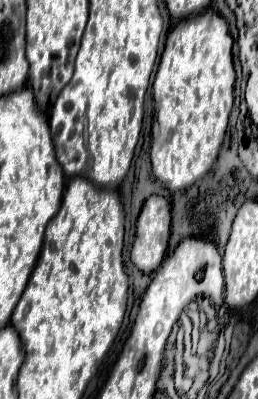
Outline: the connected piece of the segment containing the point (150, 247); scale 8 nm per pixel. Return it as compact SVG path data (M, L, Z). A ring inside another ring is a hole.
M151 195L139 213L135 243L131 249L133 265L143 273L153 273L167 251L171 205L165 197Z

